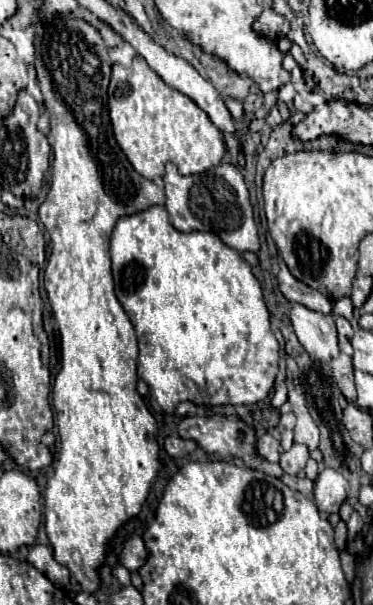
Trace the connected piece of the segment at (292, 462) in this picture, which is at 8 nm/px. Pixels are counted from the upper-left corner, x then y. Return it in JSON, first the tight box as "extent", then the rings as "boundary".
{"extent":[280,444,310,474],"boundary":[[[294,444],[288,452],[280,456],[280,466],[286,474],[298,474],[300,470],[304,470],[308,458],[310,458],[308,448],[304,444]]]}

